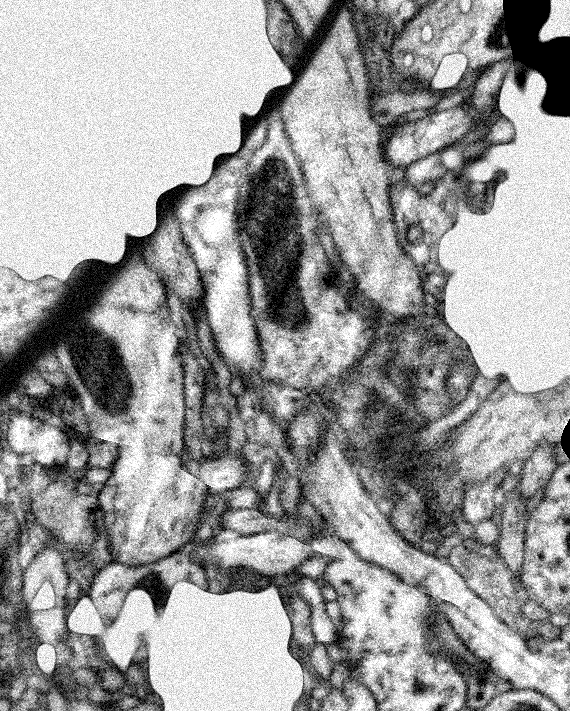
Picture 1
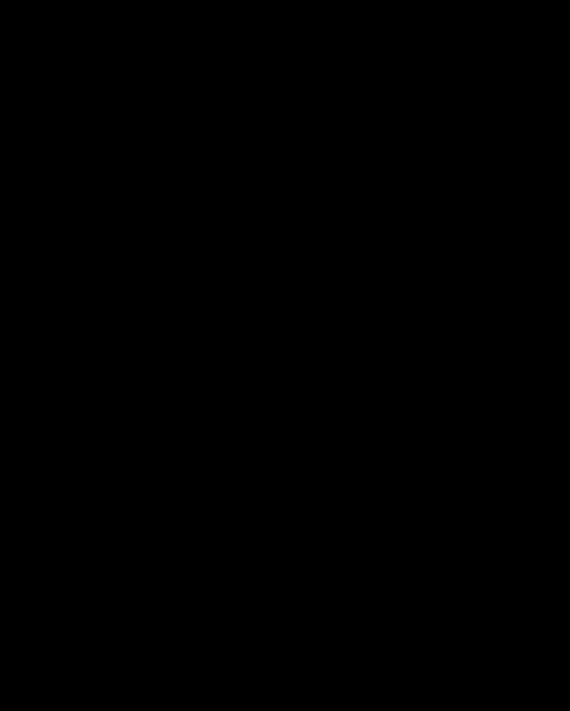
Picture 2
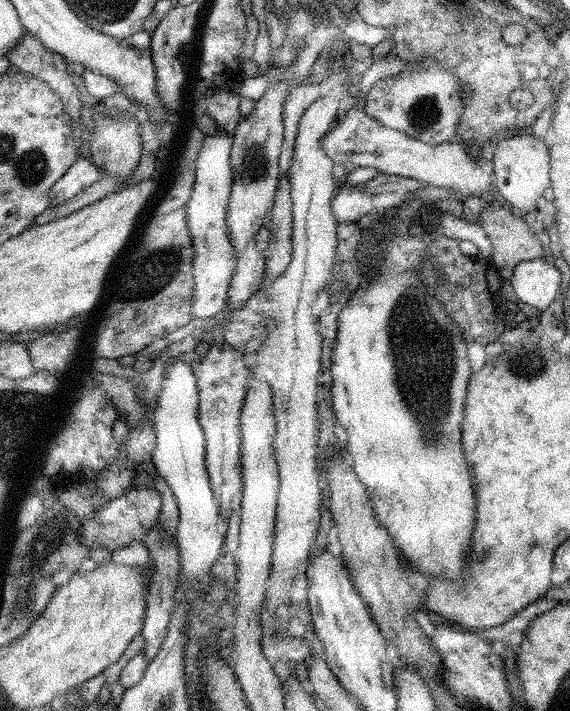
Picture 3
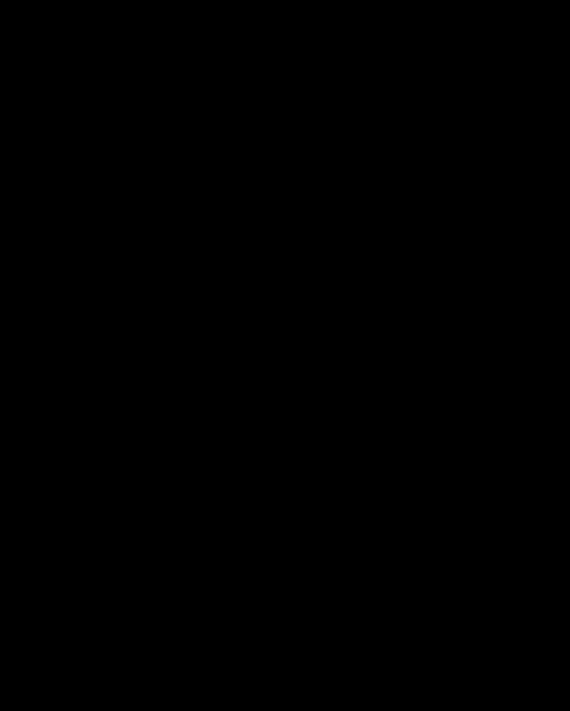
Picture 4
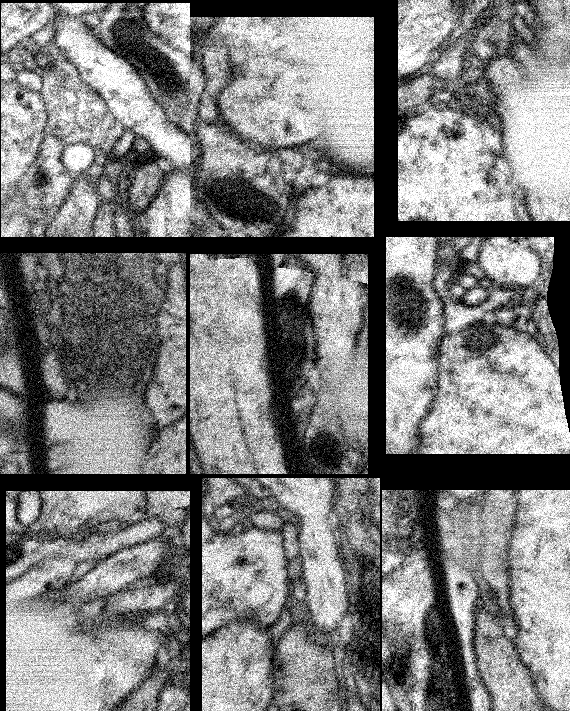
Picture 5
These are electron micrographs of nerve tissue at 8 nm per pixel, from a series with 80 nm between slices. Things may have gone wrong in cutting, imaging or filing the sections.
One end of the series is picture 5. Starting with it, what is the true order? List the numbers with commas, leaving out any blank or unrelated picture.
5, 1, 3

